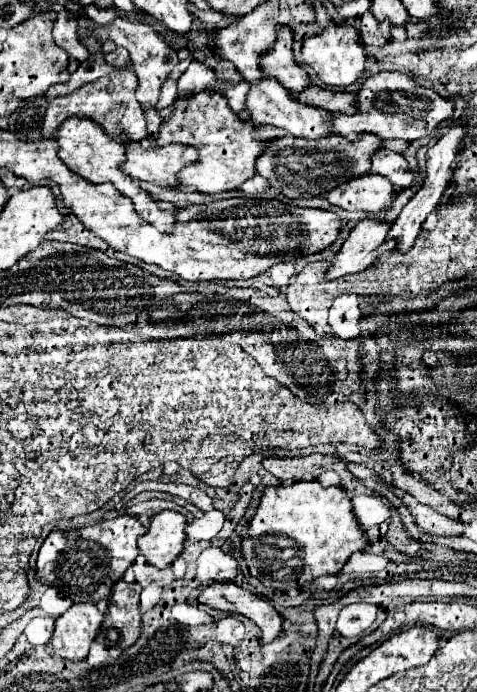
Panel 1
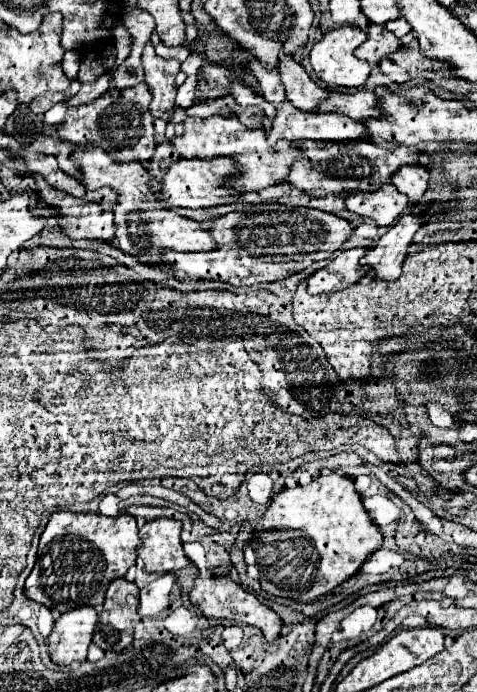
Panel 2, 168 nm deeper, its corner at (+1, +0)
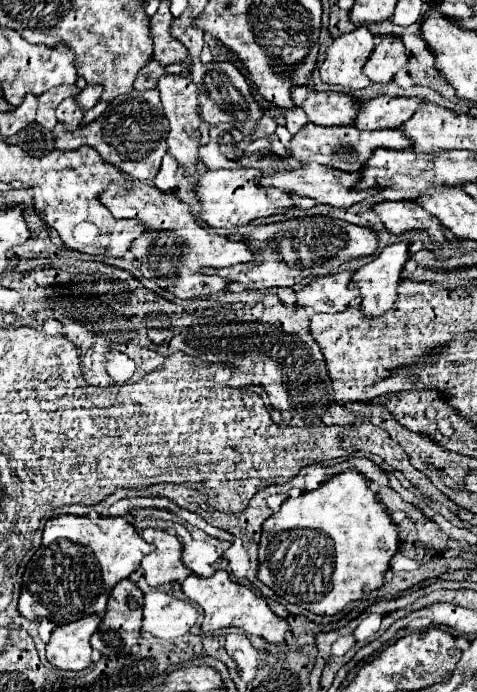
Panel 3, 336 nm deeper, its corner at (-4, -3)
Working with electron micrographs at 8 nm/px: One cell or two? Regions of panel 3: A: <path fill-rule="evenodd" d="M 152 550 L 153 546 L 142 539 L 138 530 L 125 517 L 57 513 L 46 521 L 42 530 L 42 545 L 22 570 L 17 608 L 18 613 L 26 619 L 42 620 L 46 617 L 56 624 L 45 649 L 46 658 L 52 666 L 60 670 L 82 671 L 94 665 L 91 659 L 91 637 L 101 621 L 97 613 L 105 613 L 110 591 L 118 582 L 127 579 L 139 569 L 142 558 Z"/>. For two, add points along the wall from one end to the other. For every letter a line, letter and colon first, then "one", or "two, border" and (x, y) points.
A: two, border (96, 614), (85, 614), (71, 622), (56, 626)

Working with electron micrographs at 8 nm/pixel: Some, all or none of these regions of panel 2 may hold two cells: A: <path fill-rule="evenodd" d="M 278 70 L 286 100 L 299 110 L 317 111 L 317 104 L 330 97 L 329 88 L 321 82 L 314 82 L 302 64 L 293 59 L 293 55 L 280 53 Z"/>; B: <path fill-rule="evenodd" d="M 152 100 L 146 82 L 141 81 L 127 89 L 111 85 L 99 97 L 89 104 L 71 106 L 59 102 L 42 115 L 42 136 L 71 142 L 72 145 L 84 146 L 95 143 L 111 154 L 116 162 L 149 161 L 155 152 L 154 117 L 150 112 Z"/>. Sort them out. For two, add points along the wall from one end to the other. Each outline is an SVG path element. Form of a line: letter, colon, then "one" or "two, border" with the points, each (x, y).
A: one
B: one

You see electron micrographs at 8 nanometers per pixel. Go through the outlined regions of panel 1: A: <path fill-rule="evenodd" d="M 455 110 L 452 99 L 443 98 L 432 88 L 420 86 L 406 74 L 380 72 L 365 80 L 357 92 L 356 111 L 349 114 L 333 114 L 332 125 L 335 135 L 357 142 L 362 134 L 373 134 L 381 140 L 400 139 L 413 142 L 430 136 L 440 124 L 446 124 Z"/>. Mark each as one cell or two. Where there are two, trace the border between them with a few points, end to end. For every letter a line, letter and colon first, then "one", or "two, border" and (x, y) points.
A: one

